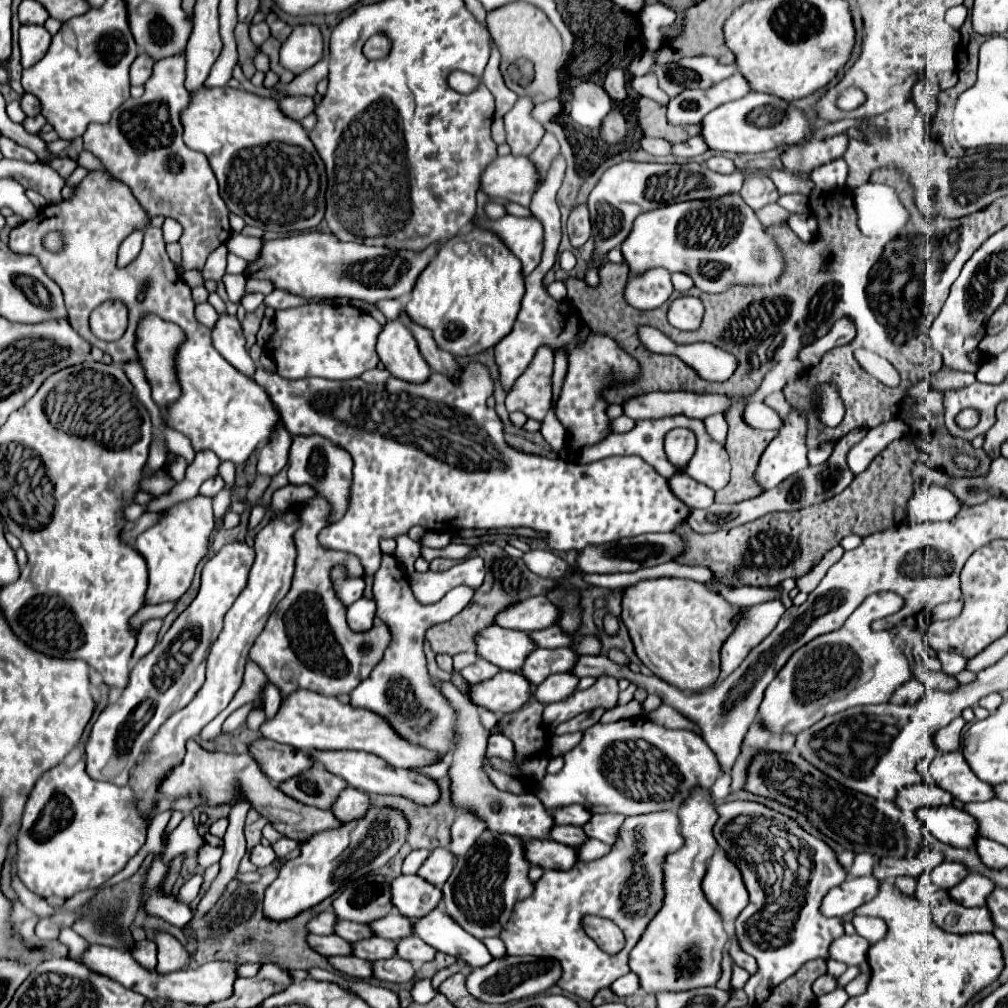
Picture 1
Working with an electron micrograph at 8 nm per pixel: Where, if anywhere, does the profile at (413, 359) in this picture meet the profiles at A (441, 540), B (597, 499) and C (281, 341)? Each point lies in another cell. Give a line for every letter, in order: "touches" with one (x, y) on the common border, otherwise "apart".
A: apart
B: touches (412, 382)
C: touches (376, 343)

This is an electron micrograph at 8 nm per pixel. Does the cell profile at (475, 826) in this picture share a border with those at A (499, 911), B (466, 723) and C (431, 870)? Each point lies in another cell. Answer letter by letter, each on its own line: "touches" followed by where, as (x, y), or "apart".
A: touches (472, 845)
B: touches (474, 816)
C: touches (451, 852)

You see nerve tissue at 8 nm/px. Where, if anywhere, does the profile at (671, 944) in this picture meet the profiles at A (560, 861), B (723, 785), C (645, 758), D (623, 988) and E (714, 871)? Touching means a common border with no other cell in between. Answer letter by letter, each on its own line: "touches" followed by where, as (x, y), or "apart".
A: apart
B: touches (712, 797)
C: touches (690, 795)
D: touches (638, 979)
E: touches (704, 893)

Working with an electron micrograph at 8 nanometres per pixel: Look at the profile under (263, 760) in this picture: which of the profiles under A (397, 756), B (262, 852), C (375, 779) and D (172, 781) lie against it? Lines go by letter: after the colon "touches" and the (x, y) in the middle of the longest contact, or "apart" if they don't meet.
A: touches (284, 743)
B: apart
C: touches (309, 757)
D: touches (261, 770)

